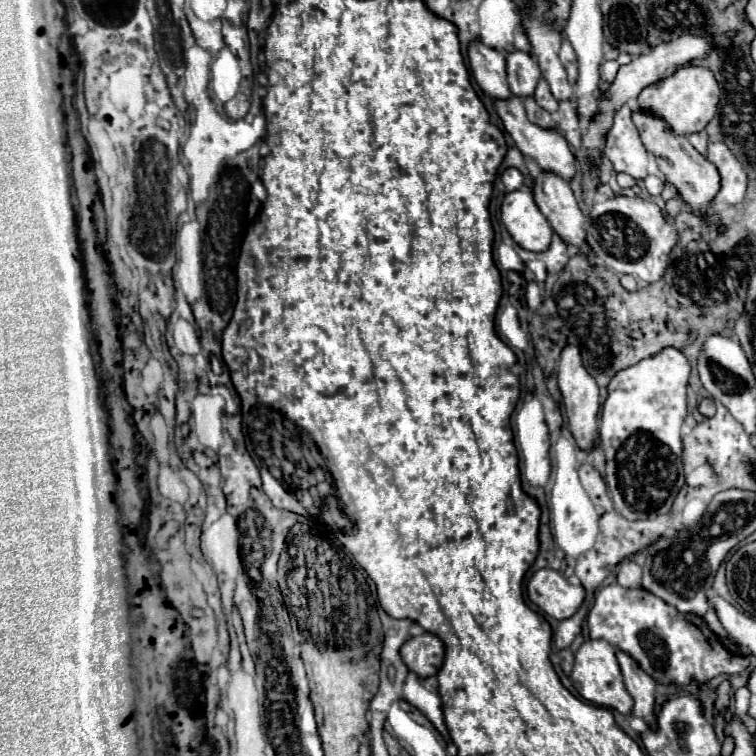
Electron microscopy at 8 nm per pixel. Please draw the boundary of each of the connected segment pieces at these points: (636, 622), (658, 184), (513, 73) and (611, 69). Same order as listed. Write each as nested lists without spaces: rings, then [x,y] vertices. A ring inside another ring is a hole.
[[[613,583],[601,589],[587,615],[587,625],[591,639],[605,639],[613,647],[629,653],[647,675],[661,683],[685,685],[691,679],[709,681],[721,673],[735,675],[749,667],[749,657],[729,651],[699,615],[679,613],[673,605],[643,587],[625,589]]]
[[[653,175],[645,177],[643,179],[643,185],[649,191],[649,195],[661,195],[661,191],[663,191],[663,181],[657,179],[657,177],[653,177]]]
[[[513,51],[507,57],[507,77],[511,85],[511,93],[517,97],[533,95],[537,81],[541,77],[541,69],[537,61],[523,51]]]
[[[603,61],[601,65],[601,78],[609,84],[612,83],[617,75],[617,69],[619,69],[617,61]]]

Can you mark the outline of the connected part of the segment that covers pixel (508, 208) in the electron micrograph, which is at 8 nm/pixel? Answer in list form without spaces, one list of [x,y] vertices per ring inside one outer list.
[[[529,187],[505,195],[501,203],[501,221],[519,247],[537,253],[549,249],[553,229],[539,211]]]

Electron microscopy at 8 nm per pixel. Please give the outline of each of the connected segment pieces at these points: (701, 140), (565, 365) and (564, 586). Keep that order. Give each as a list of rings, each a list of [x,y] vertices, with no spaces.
[[[701,131],[701,133],[693,133],[693,135],[689,135],[689,141],[691,141],[691,145],[701,153],[701,155],[705,155],[707,153],[707,145],[709,145],[709,139],[707,139],[707,133],[705,131]]]
[[[569,345],[569,347],[563,349],[561,361],[559,361],[559,367],[557,367],[557,379],[559,379],[559,389],[563,393],[563,403],[565,403],[571,433],[573,433],[579,449],[589,451],[589,449],[595,447],[595,443],[599,439],[599,429],[597,429],[599,387],[593,381],[593,377],[589,377],[587,369],[581,365],[581,355],[579,355],[579,349],[575,345]]]
[[[541,569],[531,577],[527,595],[539,609],[561,621],[575,615],[585,599],[585,589],[581,585],[571,585],[555,569]]]

